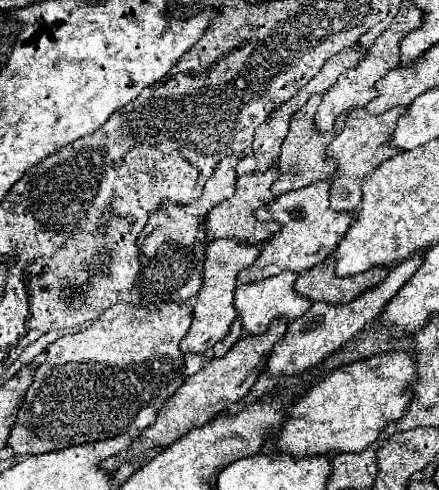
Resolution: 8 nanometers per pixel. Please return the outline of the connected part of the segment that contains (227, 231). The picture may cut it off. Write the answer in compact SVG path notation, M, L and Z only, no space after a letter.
M271 167L267 169L265 173L249 173L249 175L243 175L237 179L237 185L235 185L235 193L233 197L229 197L227 201L223 201L221 205L217 205L215 209L211 209L205 217L205 243L211 243L215 239L239 239L241 243L249 243L249 245L257 245L257 243L263 243L271 233L273 229L267 225L267 223L259 223L255 221L253 217L253 211L271 203L275 197L271 195L271 183L279 177L279 169L277 167Z

